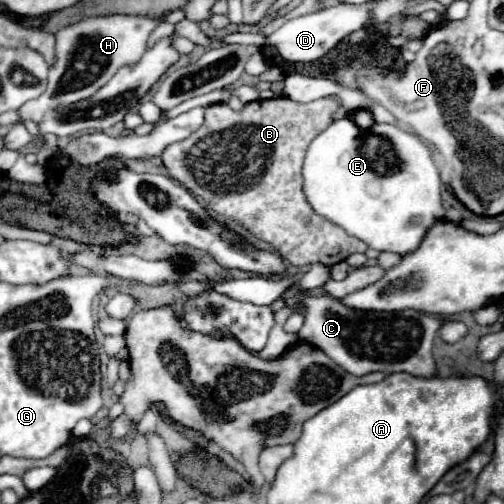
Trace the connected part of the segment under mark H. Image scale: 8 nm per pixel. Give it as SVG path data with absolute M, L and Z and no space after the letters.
M112 15L112 17L90 17L64 27L56 33L56 63L48 75L48 89L34 101L20 107L20 121L42 121L44 113L60 105L70 105L92 97L102 85L106 85L122 65L136 63L146 51L146 39L160 19Z

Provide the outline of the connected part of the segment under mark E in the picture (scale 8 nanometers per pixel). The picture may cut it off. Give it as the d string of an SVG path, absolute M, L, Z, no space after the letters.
M350 117L334 121L332 127L322 131L310 143L302 175L304 193L314 211L378 251L408 255L418 249L422 237L426 237L426 229L430 229L438 217L446 217L440 197L440 175L428 147L416 135L396 125L374 123L374 127L362 131Z

